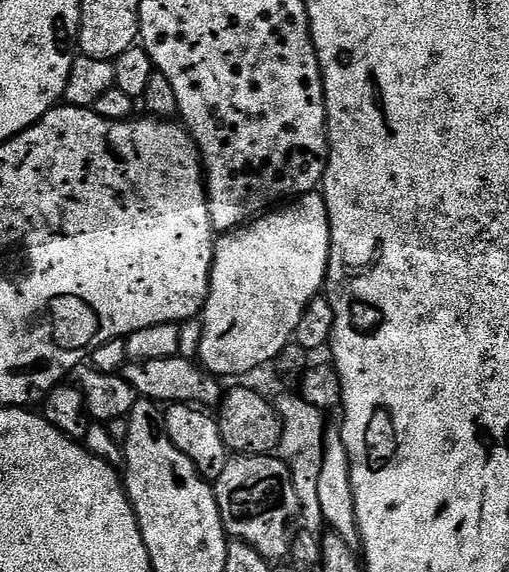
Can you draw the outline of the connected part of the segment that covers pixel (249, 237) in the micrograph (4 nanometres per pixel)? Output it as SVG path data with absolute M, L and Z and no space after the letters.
M312 193L298 196L287 206L291 205L284 211L260 214L246 225L216 238L211 280L201 312L203 333L197 354L203 370L216 377L247 374L258 367L274 364L287 343L294 340L305 305L324 290L331 248L327 203L322 194Z

